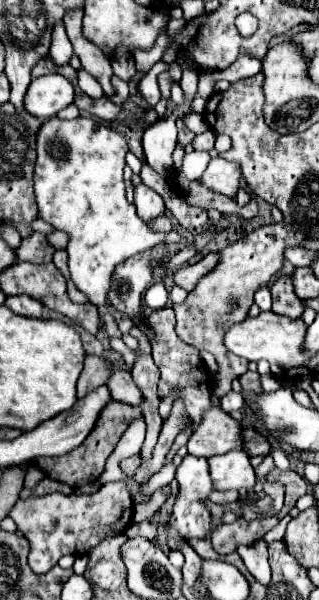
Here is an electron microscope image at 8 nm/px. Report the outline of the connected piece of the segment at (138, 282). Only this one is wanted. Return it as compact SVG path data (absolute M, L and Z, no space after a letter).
M159 242L147 252L139 252L125 262L121 262L113 276L109 288L109 302L115 310L133 316L135 326L141 328L141 298L153 282L153 272L169 260L169 246Z

